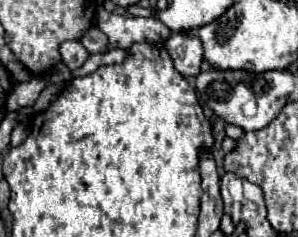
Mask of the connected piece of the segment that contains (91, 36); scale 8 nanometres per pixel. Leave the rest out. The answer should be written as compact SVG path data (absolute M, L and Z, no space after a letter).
M93 26L93 28L81 38L81 44L87 48L89 54L99 54L99 52L107 52L107 50L109 50L109 40L107 40L107 36L105 36L97 26Z

